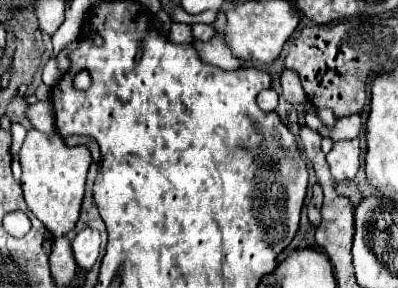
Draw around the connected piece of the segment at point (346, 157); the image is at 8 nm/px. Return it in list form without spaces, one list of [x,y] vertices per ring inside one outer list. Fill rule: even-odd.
[[[359,139],[337,141],[333,149],[327,153],[327,163],[331,167],[331,175],[337,183],[353,179],[359,171],[359,157],[361,157],[361,143]]]

